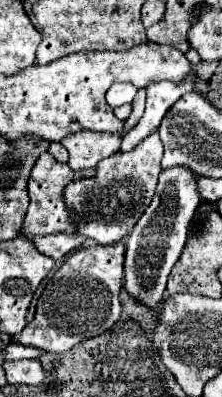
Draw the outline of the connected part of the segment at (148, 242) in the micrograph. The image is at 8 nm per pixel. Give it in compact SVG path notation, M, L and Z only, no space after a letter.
M173 167L169 171L163 171L159 175L159 185L151 205L145 209L127 239L125 289L129 291L129 295L153 309L159 309L159 303L163 301L167 277L185 247L191 219L201 203L195 179L197 177L187 167Z

